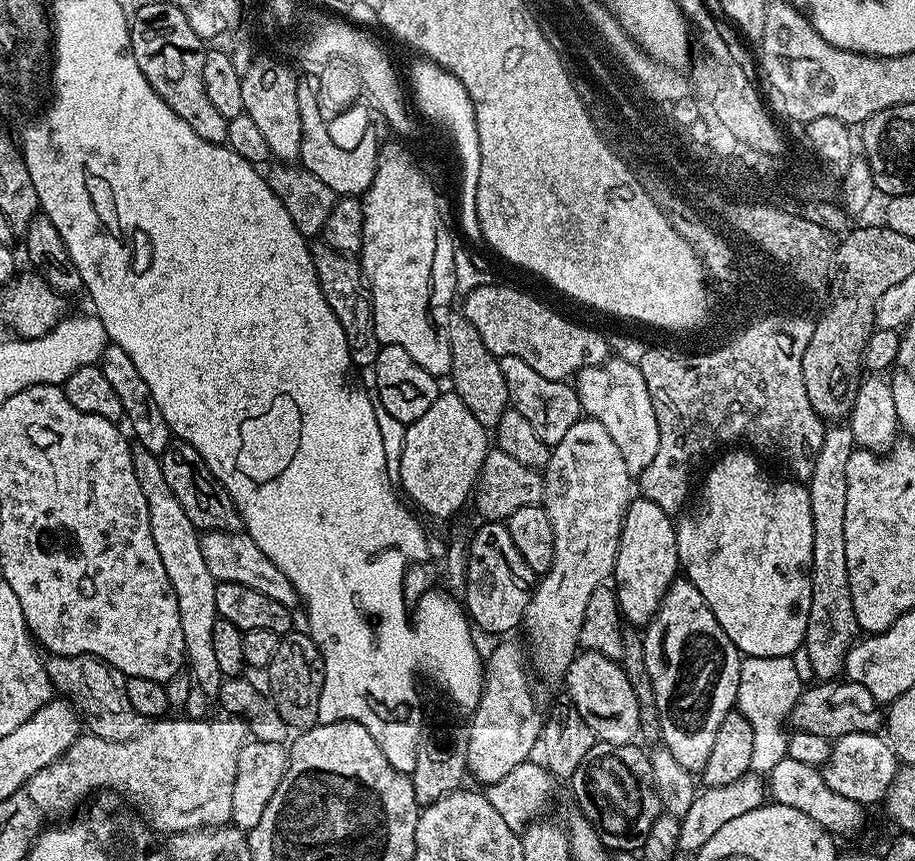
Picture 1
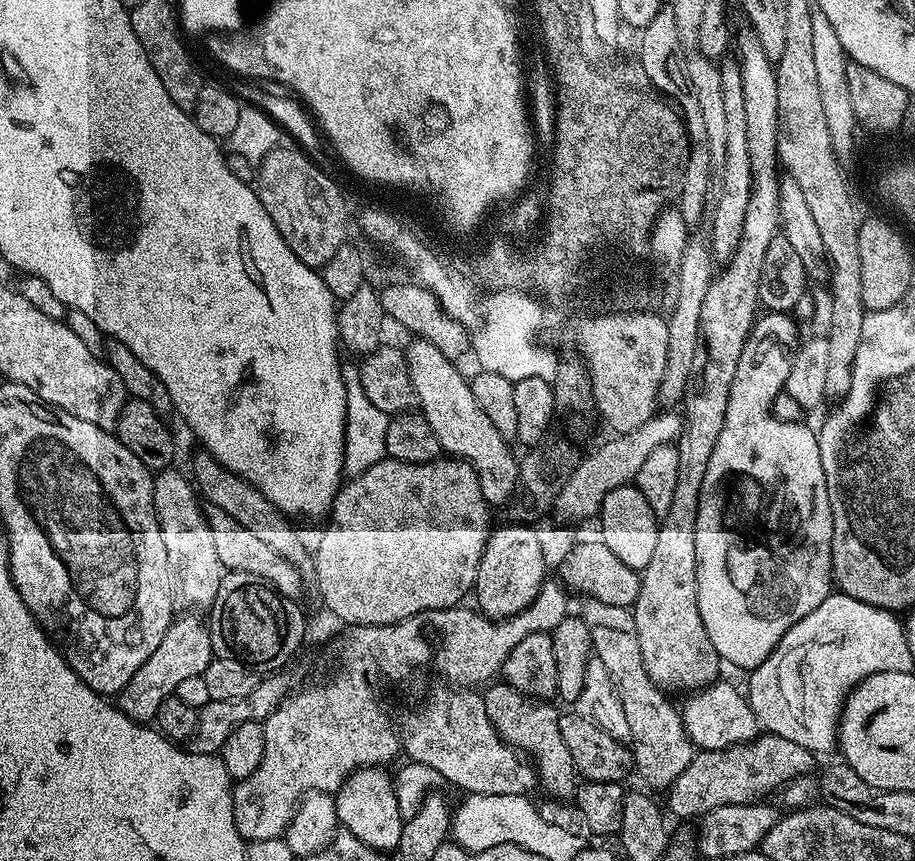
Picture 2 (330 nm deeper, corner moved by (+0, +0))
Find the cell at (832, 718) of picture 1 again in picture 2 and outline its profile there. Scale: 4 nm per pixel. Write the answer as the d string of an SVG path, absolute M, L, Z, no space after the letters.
M771 734L757 735L754 740L722 752L697 751L690 766L666 789L667 811L680 820L688 820L691 816L703 817L705 812L723 804L751 804L759 801L763 792L783 789L796 777L809 775L813 771L812 760L814 754L799 742Z

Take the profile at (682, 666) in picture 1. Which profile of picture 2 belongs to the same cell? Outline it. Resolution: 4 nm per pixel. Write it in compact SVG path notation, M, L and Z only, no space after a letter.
M744 26L734 36L734 50L738 57L742 74L742 103L746 110L746 142L750 150L750 166L752 167L752 189L750 200L746 202L746 220L742 226L742 238L734 250L731 260L727 261L724 273L717 275L709 283L706 298L702 298L702 314L700 315L700 337L698 350L694 354L692 375L688 378L688 389L684 391L682 401L682 419L684 428L680 431L679 440L674 447L678 450L678 482L674 486L674 499L670 502L670 510L659 517L658 543L654 546L654 555L640 572L640 589L632 617L638 630L638 643L642 646L642 662L646 662L646 670L653 682L661 688L672 692L691 693L708 687L717 679L722 667L720 655L714 650L714 642L710 642L710 634L706 634L706 626L702 622L702 614L698 610L698 578L696 577L696 523L698 522L698 506L702 495L702 478L706 478L706 465L710 462L710 454L714 454L714 442L718 442L718 434L722 430L722 422L726 422L726 406L730 398L730 386L734 382L734 370L738 370L738 358L742 358L744 340L750 334L752 325L758 315L758 282L762 271L762 262L767 247L778 234L780 226L780 181L778 171L778 82L776 81L776 65L766 58L766 50L762 50L762 42L758 42L758 34L754 34L751 26Z

